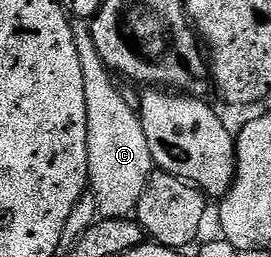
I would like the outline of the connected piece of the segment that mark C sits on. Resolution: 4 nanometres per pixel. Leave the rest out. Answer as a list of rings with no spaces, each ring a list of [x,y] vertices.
[[[81,34],[76,45],[78,63],[82,63],[82,83],[86,91],[90,197],[92,193],[101,218],[131,218],[138,207],[138,199],[142,199],[142,191],[146,191],[146,183],[154,172],[150,143],[146,143],[146,131],[142,131],[139,112],[130,110],[127,106],[121,86],[116,86],[117,78],[113,70],[108,68],[102,55],[98,55],[98,47],[94,47],[91,34]]]

